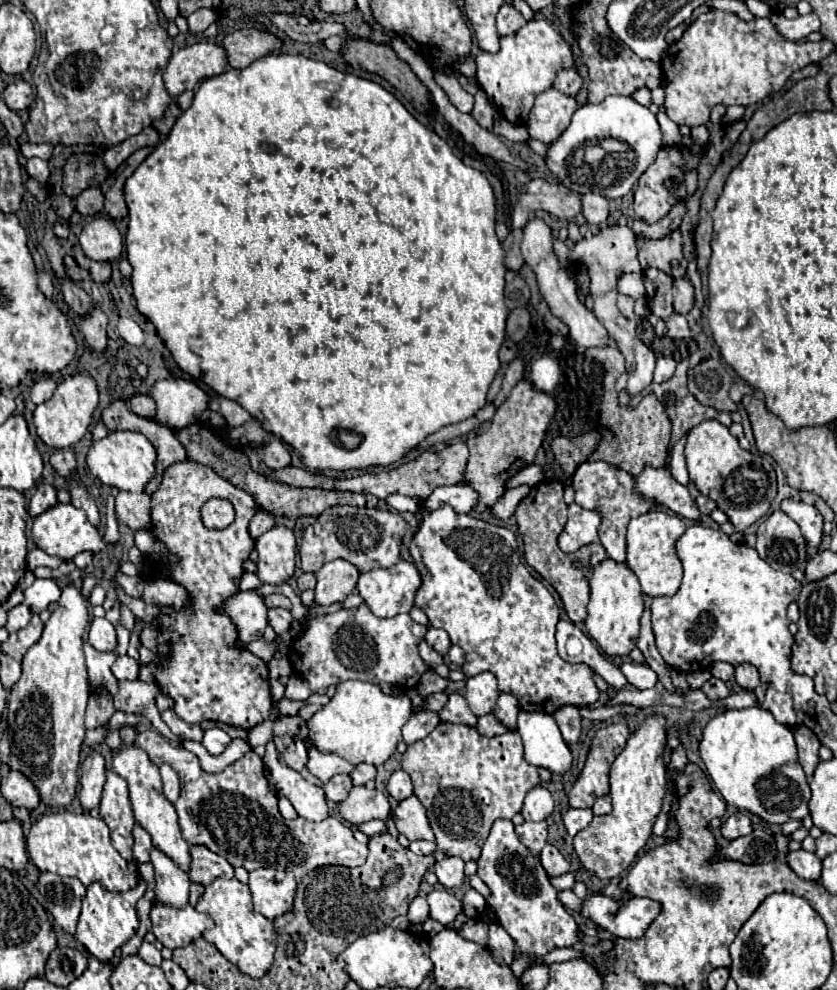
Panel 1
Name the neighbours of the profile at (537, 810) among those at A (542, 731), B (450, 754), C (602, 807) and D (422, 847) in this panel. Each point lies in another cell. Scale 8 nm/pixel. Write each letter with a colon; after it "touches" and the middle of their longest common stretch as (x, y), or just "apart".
A: apart
B: touches (526, 794)
C: apart
D: apart

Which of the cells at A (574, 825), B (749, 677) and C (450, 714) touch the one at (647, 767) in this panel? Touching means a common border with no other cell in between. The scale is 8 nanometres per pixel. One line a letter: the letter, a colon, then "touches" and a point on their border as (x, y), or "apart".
A: touches (585, 827)
B: apart
C: apart

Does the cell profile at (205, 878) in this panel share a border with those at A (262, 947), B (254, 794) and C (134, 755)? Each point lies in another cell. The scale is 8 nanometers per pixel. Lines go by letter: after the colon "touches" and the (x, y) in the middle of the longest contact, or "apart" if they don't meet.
A: touches (219, 877)
B: touches (216, 853)
C: touches (190, 858)

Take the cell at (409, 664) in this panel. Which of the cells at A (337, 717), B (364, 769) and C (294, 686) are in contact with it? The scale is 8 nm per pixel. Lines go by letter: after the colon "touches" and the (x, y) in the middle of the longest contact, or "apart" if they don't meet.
A: touches (359, 680)
B: apart
C: touches (305, 679)

